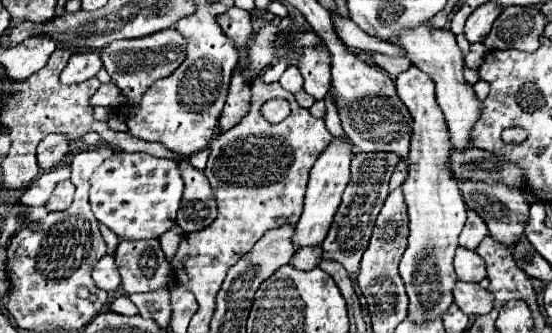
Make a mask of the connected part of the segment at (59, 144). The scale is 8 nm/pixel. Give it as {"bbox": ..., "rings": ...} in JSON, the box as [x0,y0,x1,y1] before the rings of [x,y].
{"bbox":[37,133,69,171],"rings":[[[51,133],[37,147],[37,163],[41,169],[49,171],[63,163],[67,151],[69,151],[69,141],[63,135]]]}

